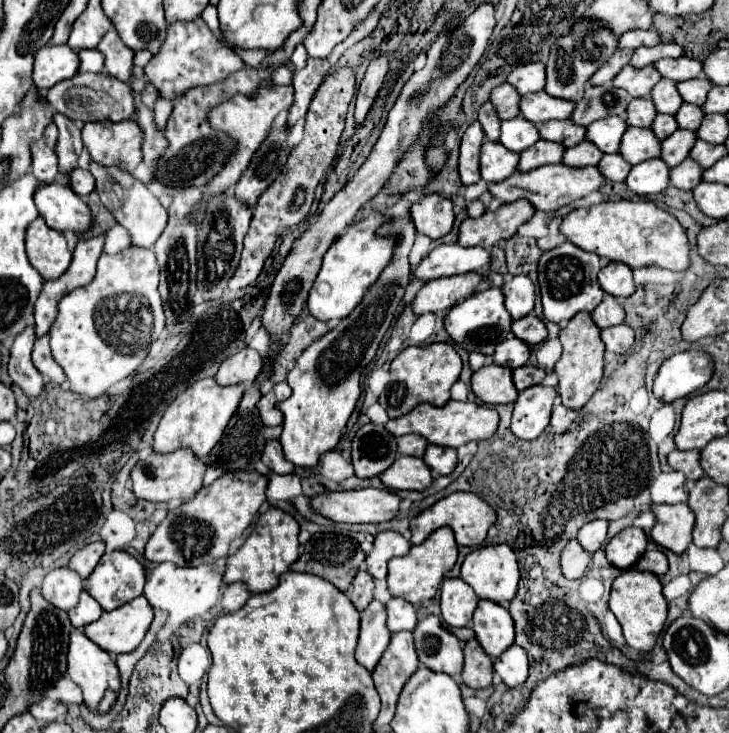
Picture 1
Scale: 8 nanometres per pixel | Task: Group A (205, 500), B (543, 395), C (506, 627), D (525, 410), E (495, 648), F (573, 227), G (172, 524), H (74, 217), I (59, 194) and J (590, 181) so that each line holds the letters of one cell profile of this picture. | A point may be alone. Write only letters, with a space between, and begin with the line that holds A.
A G
B D
C E
F
H I
J

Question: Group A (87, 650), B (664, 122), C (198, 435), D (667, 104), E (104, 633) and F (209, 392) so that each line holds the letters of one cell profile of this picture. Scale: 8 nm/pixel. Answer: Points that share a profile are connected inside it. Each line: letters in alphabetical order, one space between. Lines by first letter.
A
B
C F
D
E

